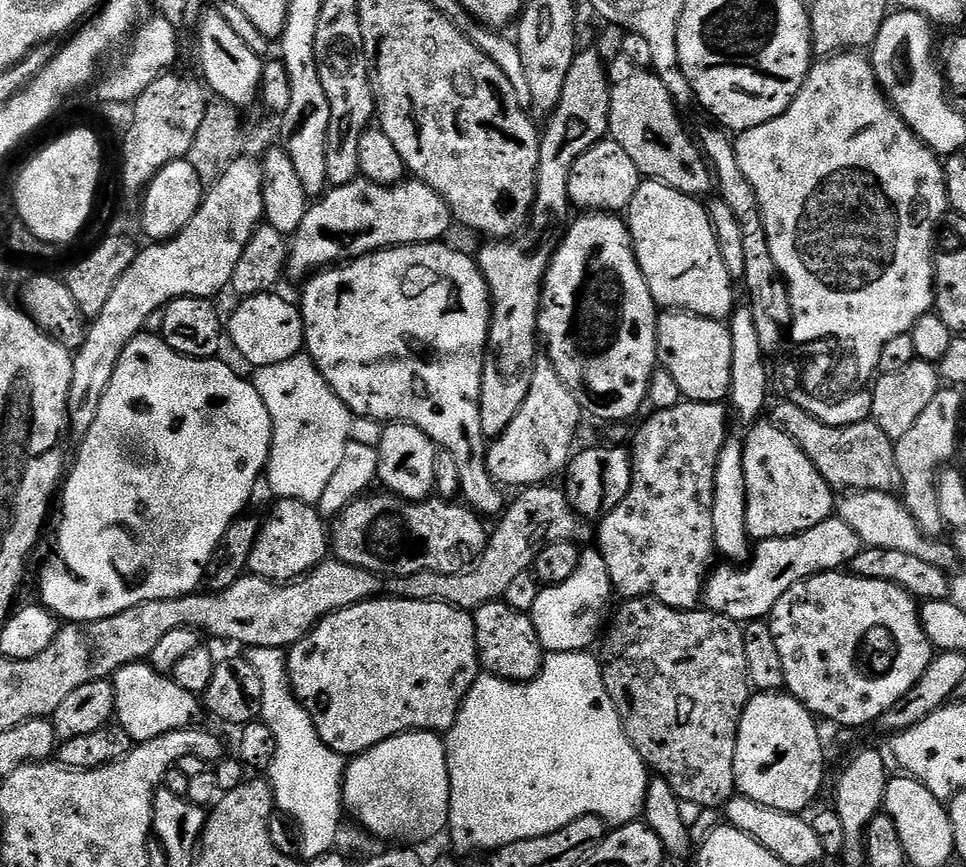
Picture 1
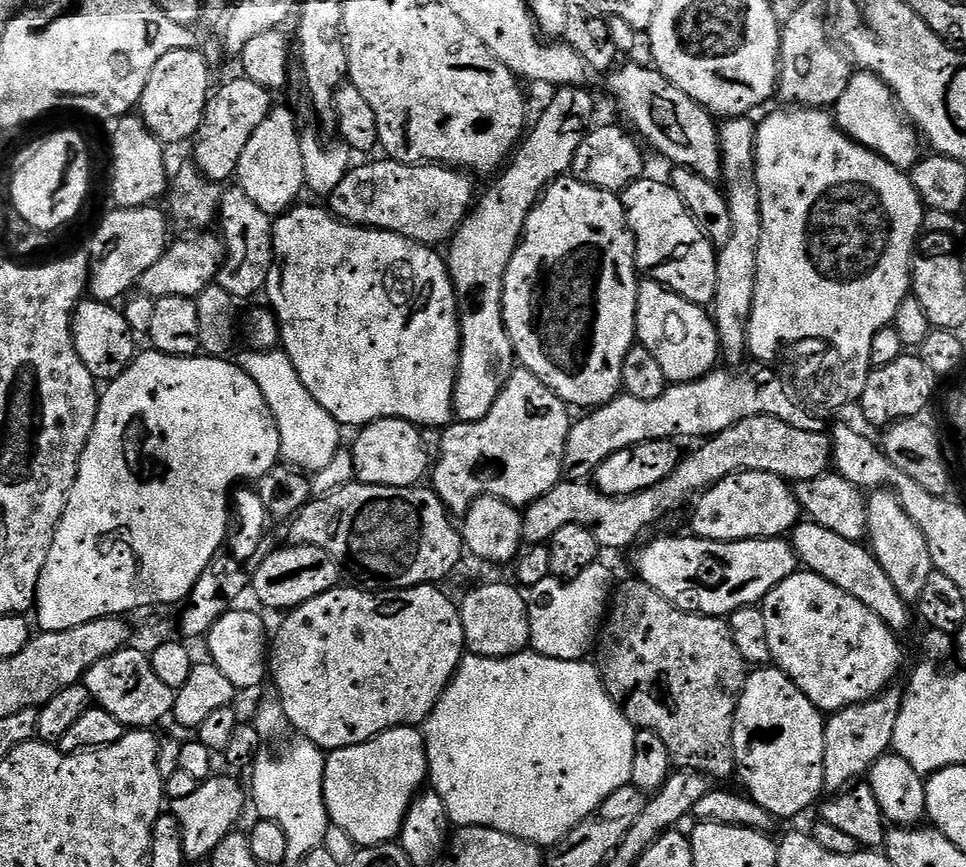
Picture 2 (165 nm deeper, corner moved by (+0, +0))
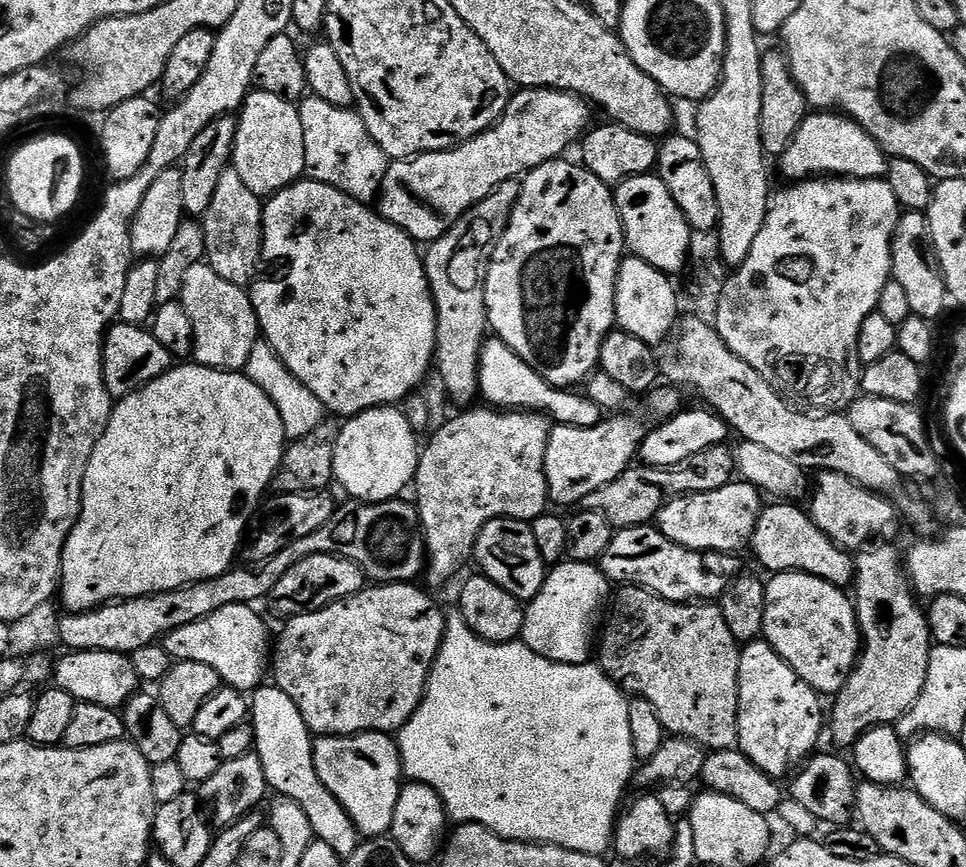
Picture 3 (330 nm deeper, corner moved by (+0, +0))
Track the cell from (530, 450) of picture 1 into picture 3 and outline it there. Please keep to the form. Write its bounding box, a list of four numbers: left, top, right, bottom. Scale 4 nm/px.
[414,406,553,588]

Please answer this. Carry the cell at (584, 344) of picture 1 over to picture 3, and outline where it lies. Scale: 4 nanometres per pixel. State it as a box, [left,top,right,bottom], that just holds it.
[484,158,626,390]

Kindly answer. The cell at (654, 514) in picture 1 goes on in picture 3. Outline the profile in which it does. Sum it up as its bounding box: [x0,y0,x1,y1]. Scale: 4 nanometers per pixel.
[658,482,762,554]

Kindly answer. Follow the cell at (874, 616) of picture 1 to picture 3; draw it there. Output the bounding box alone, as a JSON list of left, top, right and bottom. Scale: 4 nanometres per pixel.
[763,572,862,697]

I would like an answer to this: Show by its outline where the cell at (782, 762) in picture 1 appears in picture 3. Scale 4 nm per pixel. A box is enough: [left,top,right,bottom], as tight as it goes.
[736,638,826,778]

